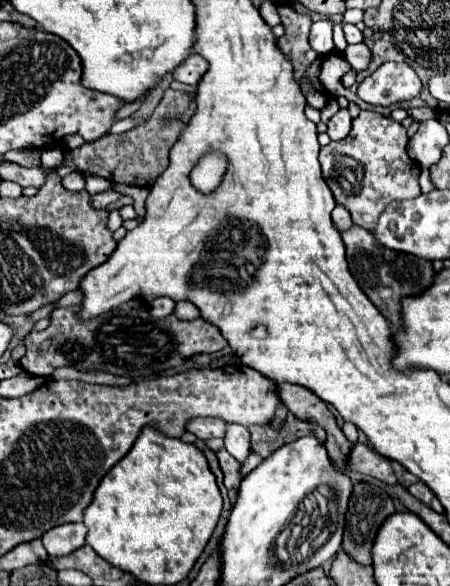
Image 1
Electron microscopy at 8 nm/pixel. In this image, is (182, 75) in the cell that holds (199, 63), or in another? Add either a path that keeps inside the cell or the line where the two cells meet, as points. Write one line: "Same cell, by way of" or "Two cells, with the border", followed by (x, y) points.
Same cell, by way of (183, 71)

